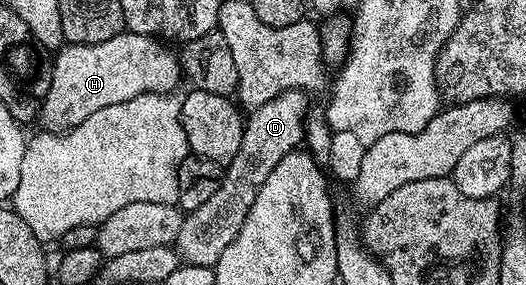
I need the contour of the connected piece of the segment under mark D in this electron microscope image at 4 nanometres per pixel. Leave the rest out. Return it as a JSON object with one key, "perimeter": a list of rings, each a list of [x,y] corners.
{"perimeter":[[[301,89],[282,91],[275,99],[253,108],[245,116],[240,150],[236,153],[236,157],[232,157],[230,163],[225,164],[220,189],[216,189],[216,193],[212,193],[212,198],[204,201],[200,209],[189,212],[182,220],[182,228],[176,240],[176,250],[183,264],[191,267],[214,268],[220,261],[220,253],[224,253],[224,249],[232,245],[232,241],[240,233],[240,225],[244,225],[244,217],[248,217],[248,209],[252,209],[252,201],[256,201],[256,193],[260,193],[260,185],[268,181],[268,173],[272,173],[272,169],[276,169],[276,165],[285,155],[303,142],[304,124],[308,118],[306,99],[308,99],[307,92]]]}

